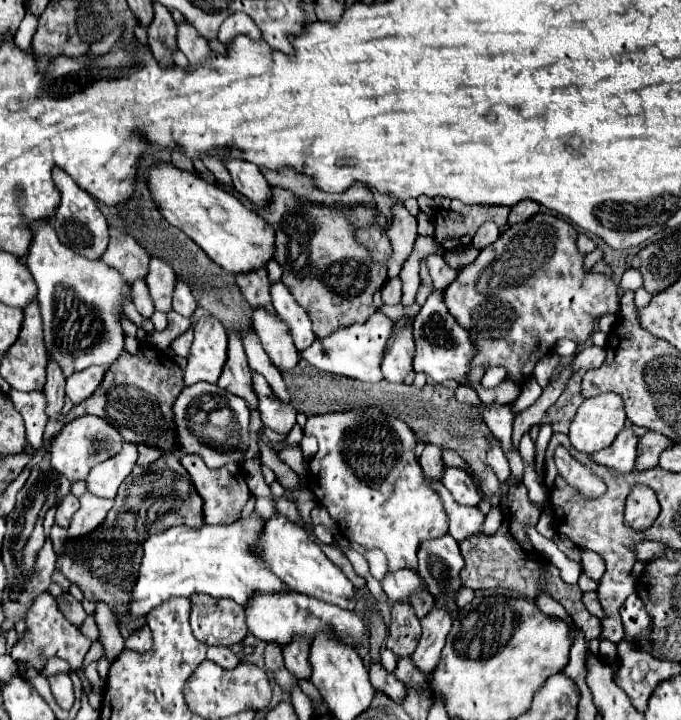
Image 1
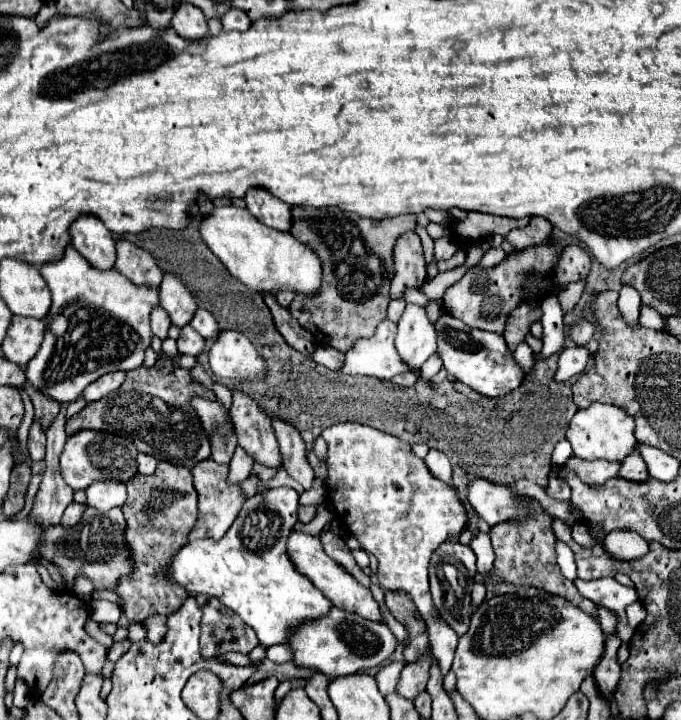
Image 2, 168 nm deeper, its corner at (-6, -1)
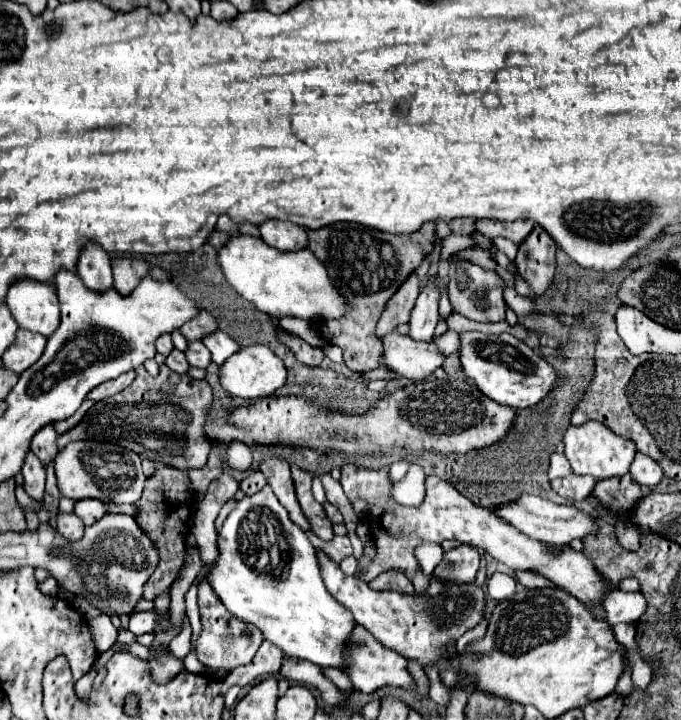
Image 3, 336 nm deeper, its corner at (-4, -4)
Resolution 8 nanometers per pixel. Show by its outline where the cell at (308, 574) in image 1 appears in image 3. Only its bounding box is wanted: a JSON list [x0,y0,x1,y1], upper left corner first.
[316,549,484,687]

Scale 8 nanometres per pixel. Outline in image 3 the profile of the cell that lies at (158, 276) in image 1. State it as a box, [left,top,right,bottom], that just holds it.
[178,311,216,341]

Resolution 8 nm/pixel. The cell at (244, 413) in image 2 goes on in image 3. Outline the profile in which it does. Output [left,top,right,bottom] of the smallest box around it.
[260,455,310,529]

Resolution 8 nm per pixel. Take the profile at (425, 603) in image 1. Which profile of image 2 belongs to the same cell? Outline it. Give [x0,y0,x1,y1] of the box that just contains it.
[324,422,468,674]

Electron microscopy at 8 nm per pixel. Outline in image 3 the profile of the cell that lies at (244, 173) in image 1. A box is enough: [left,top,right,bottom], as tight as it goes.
[258,219,306,251]

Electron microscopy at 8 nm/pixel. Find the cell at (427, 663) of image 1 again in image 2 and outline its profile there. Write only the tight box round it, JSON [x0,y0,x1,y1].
[396,658,430,702]

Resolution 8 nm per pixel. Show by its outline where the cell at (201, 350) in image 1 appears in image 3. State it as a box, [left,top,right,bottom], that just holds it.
[220,345,286,399]

